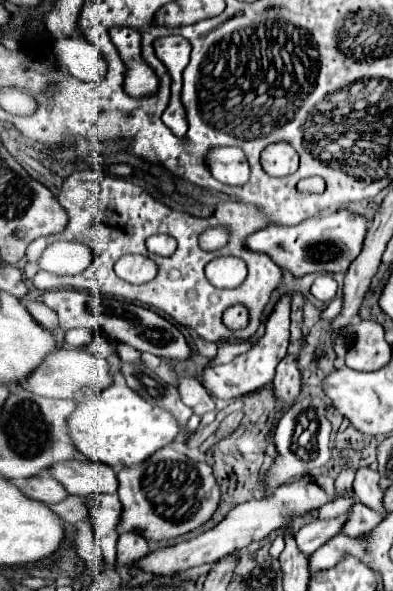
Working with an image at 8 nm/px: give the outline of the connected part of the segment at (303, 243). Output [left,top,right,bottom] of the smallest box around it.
[247,209,371,277]

